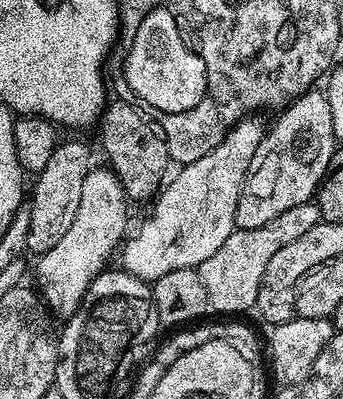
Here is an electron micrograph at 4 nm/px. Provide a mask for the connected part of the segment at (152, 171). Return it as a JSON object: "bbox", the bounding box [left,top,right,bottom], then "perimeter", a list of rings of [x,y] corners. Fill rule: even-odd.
{"bbox":[101,100,172,203],"perimeter":[[[121,100],[111,101],[102,111],[101,126],[102,150],[110,161],[108,166],[113,177],[120,180],[122,190],[131,203],[149,203],[161,191],[168,178],[166,169],[171,169],[172,166],[165,138],[155,129],[149,118]]]}

